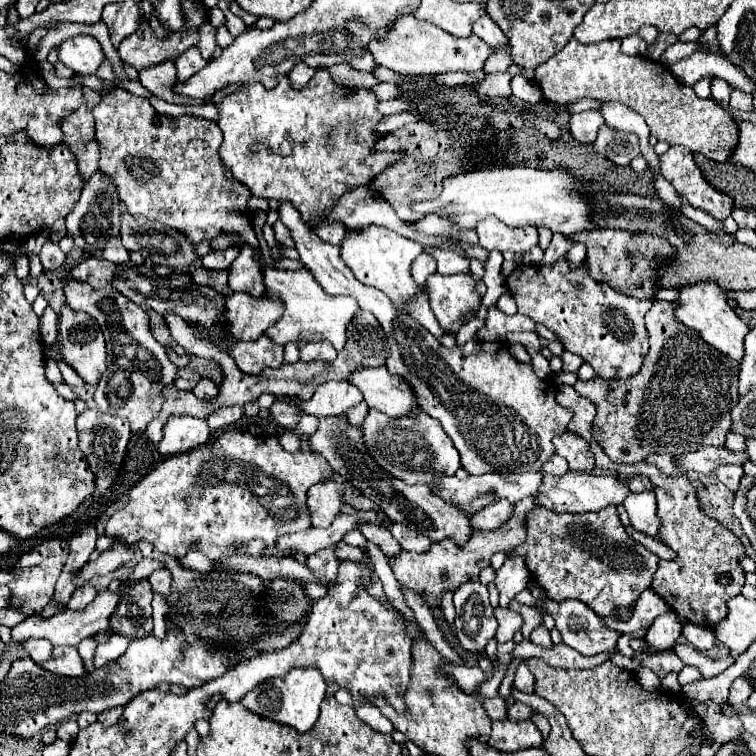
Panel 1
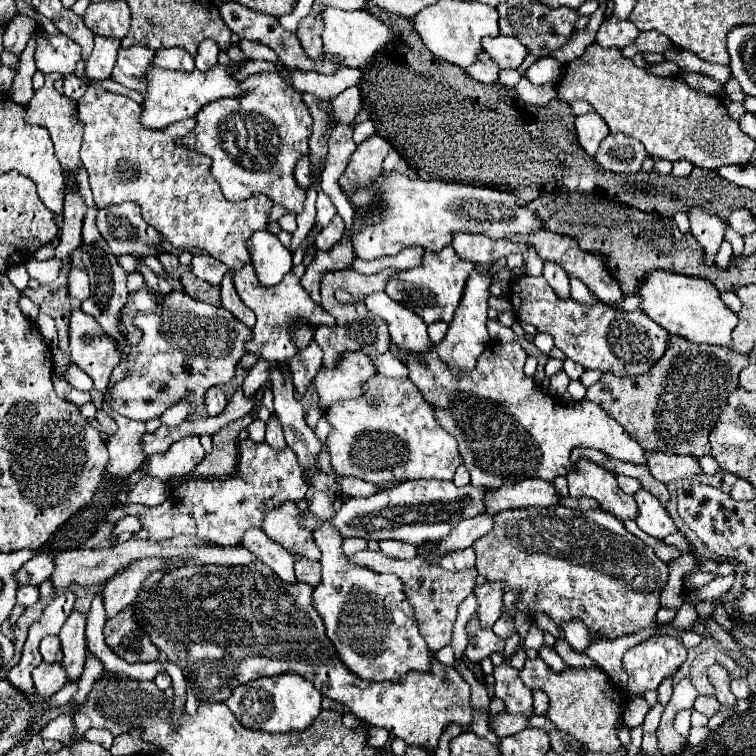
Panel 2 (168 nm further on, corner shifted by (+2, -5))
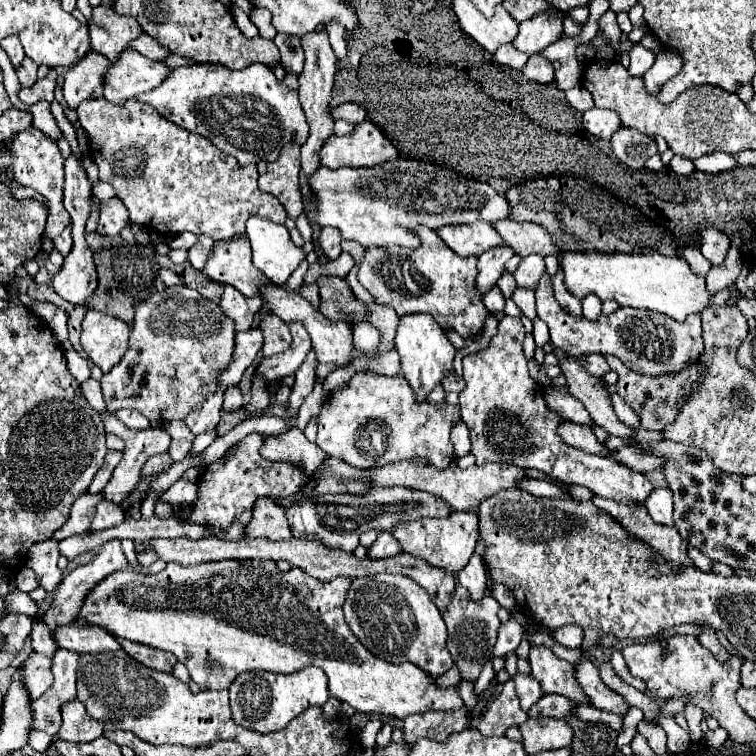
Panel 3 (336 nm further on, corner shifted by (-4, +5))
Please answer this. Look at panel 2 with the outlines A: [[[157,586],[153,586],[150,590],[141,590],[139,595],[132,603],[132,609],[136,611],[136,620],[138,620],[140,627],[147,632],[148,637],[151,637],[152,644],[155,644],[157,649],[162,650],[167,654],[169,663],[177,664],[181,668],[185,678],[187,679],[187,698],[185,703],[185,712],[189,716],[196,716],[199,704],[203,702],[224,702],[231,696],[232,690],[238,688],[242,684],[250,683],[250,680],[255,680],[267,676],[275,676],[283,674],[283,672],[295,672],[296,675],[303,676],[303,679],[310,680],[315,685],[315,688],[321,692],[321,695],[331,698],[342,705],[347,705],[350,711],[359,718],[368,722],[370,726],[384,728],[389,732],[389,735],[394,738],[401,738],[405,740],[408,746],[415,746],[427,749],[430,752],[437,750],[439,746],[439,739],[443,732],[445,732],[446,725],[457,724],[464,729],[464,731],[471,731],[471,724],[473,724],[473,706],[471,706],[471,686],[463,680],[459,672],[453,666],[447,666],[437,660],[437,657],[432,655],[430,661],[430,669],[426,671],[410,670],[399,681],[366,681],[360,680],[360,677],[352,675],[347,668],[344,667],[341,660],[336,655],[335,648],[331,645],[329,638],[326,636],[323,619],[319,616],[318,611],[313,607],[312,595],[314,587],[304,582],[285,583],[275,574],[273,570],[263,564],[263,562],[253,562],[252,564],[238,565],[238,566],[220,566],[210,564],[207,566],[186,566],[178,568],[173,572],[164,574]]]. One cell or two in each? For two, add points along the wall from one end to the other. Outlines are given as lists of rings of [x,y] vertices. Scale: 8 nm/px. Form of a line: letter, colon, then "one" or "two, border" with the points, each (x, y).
A: one

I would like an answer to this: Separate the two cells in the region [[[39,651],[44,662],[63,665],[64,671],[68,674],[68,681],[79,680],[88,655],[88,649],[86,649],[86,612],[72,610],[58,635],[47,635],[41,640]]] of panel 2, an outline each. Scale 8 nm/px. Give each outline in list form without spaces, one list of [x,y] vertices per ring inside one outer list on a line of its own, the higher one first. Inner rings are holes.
[[[72,610],[63,627],[58,632],[60,640],[64,671],[68,674],[68,681],[81,678],[88,649],[86,649],[86,612]]]
[[[47,635],[41,640],[39,651],[44,662],[60,663],[63,661],[63,654],[58,635]]]

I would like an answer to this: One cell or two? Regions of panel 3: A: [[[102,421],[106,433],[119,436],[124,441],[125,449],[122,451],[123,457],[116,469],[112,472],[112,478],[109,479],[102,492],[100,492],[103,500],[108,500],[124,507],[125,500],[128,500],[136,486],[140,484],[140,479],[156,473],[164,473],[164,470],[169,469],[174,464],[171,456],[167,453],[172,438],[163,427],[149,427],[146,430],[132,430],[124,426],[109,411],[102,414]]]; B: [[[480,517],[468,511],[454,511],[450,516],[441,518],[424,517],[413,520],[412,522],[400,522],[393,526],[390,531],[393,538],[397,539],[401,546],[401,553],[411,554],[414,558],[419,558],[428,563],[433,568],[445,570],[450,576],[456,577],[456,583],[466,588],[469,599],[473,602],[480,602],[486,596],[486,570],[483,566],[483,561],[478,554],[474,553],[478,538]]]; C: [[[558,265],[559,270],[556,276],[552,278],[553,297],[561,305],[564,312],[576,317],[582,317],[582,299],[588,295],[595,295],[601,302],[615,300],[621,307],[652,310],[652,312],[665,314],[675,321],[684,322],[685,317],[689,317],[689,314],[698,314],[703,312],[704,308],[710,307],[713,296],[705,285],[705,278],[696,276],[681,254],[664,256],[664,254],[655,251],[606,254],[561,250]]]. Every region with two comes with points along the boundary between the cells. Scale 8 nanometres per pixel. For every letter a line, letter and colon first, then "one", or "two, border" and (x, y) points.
A: two, border (166, 452), (153, 455), (142, 466), (139, 473), (141, 477)
B: two, border (474, 553), (456, 574), (456, 577)
C: two, border (559, 268), (562, 273), (564, 287), (581, 299)

